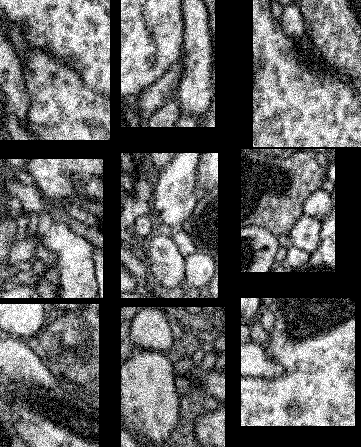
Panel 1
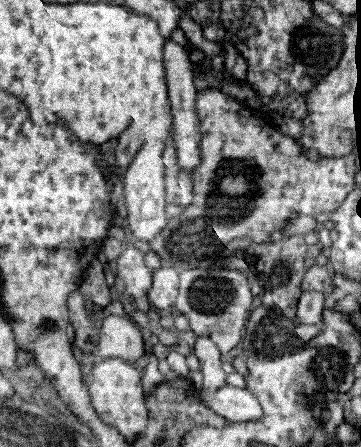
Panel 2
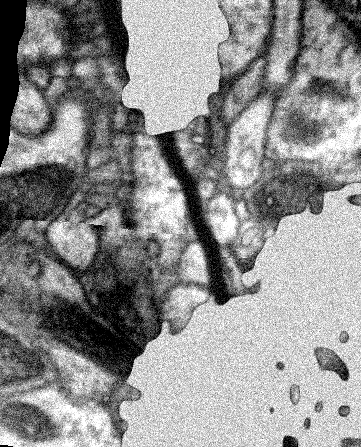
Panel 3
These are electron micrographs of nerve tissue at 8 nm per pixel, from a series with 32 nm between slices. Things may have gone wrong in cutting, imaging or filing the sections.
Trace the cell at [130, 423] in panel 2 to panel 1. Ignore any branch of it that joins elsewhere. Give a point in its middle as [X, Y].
[146, 402]

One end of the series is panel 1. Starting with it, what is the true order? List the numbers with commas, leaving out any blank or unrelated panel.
1, 3, 2

